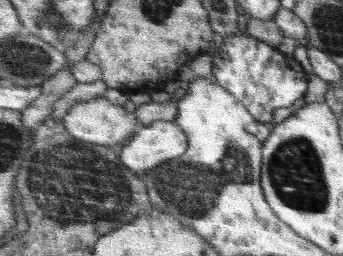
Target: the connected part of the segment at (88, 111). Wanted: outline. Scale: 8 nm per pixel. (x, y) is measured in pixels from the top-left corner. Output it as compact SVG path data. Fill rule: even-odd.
M97 96L74 104L62 121L71 136L90 143L108 146L117 146L117 142L123 142L125 138L129 141L129 138L138 134L139 126L142 126L142 124L139 124L140 120L137 119L136 114L125 112L123 106L117 106L117 104L109 102L106 96Z

